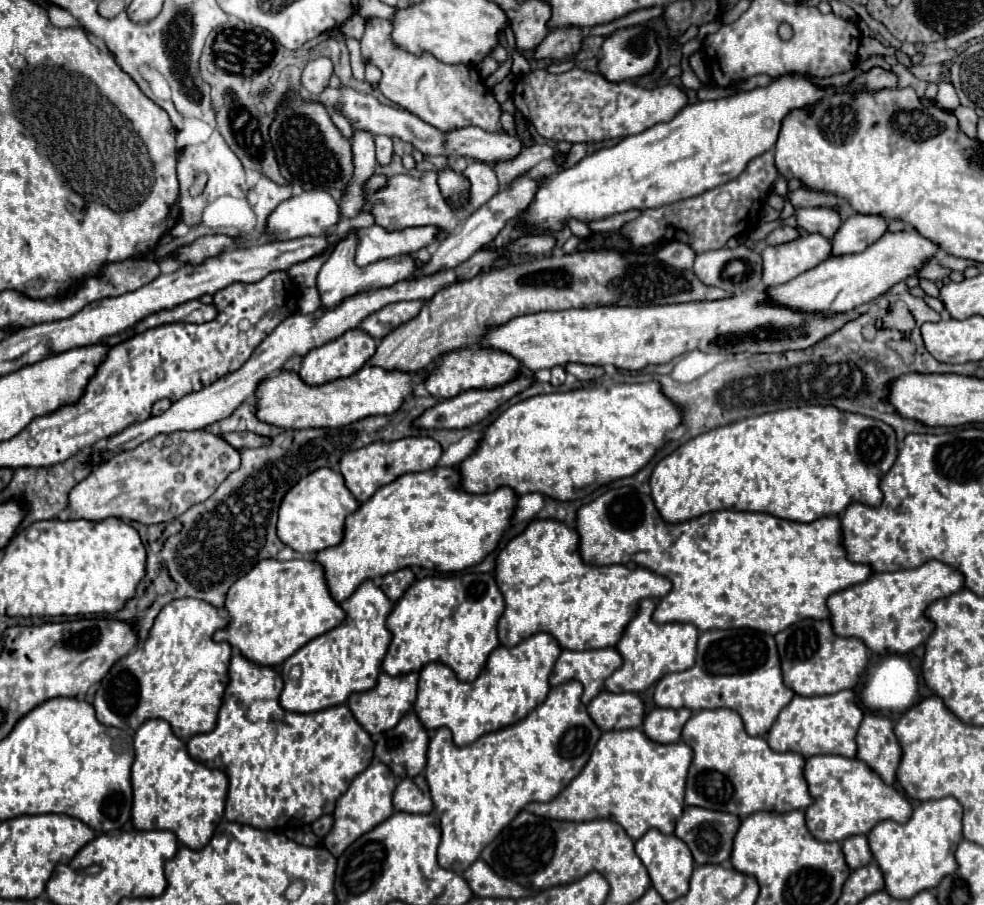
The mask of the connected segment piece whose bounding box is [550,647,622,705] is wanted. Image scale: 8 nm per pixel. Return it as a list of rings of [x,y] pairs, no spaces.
[[[614,647],[594,651],[564,649],[550,673],[550,685],[556,687],[566,681],[580,681],[584,685],[582,703],[588,705],[602,689],[604,681],[622,665],[622,657]]]

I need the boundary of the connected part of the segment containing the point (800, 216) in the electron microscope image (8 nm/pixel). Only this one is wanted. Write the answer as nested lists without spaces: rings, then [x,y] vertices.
[[[814,207],[814,209],[798,209],[796,211],[798,227],[804,227],[808,233],[822,233],[828,239],[834,239],[836,231],[842,225],[838,211],[828,207]]]

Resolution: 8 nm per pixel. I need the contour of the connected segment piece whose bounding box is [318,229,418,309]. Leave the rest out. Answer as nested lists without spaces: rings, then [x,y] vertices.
[[[355,229],[348,231],[348,235],[336,245],[336,249],[330,253],[328,261],[322,265],[322,269],[318,273],[318,291],[320,291],[320,297],[322,297],[322,307],[326,307],[326,309],[338,305],[338,301],[342,301],[342,297],[348,297],[350,293],[360,293],[362,289],[392,285],[394,281],[402,281],[402,279],[410,277],[418,269],[416,261],[410,255],[384,259],[366,267],[358,267],[352,259],[352,251],[356,251],[358,243],[355,234]]]

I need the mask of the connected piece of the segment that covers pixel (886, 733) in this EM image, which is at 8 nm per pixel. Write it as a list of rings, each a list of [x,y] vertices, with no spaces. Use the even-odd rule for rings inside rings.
[[[868,713],[858,727],[856,745],[856,757],[860,761],[866,761],[866,765],[870,765],[870,769],[874,769],[874,773],[878,773],[882,781],[886,781],[886,785],[892,785],[902,755],[892,721]]]

